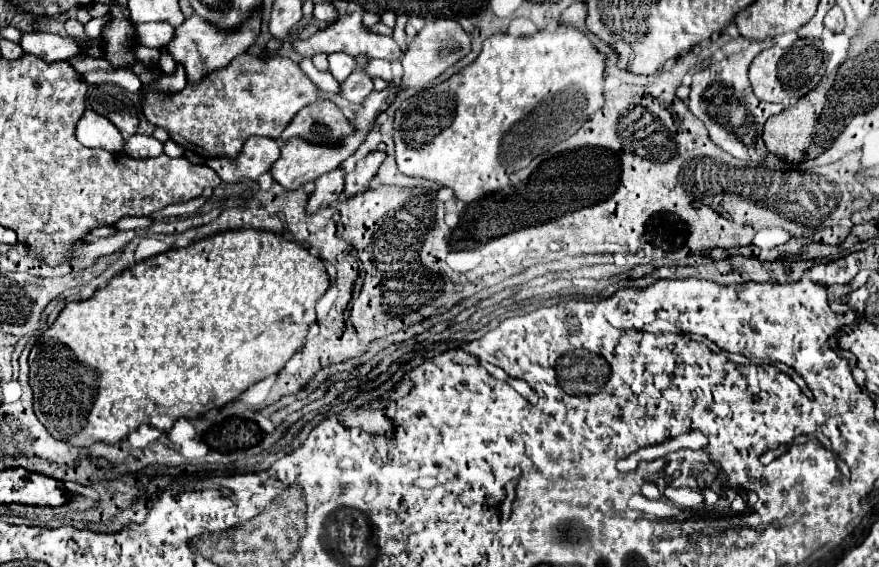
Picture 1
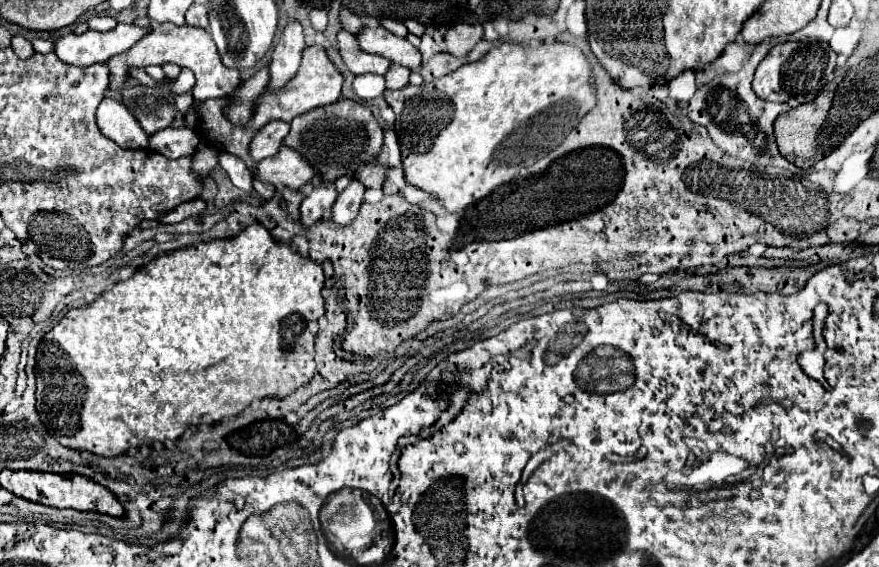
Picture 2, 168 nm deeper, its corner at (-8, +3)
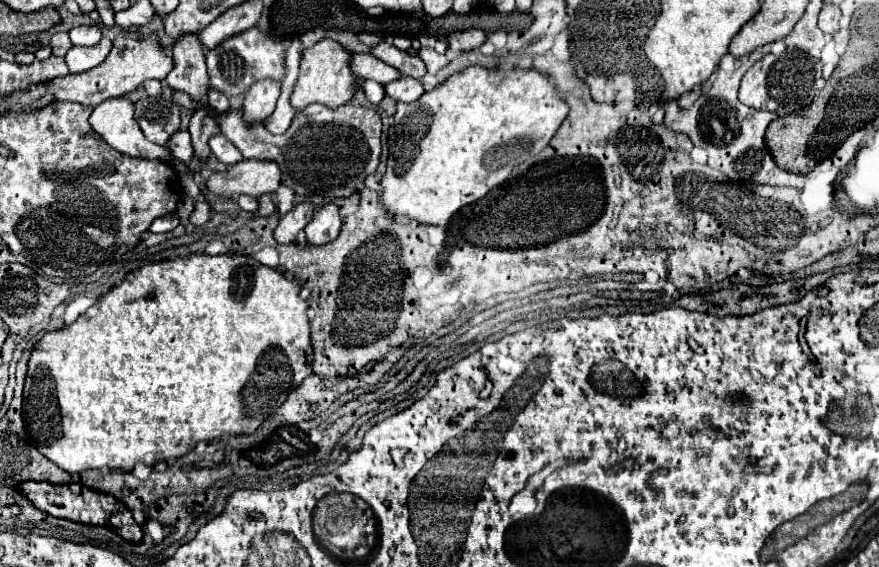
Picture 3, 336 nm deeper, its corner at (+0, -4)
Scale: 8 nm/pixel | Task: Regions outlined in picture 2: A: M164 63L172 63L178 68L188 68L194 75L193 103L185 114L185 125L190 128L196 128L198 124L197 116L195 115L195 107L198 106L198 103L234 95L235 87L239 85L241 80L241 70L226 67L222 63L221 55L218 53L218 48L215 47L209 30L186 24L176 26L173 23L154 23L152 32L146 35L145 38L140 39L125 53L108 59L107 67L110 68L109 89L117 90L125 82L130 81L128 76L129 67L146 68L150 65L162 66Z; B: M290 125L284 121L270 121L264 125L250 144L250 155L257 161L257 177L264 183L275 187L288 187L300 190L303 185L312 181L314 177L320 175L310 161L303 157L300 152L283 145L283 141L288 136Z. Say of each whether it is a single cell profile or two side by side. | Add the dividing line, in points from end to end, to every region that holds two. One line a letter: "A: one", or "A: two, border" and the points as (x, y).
A: one
B: two, border (283, 145), (276, 154), (257, 162)

